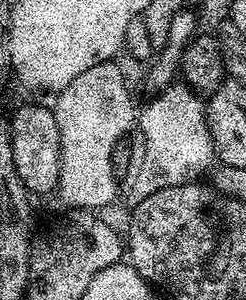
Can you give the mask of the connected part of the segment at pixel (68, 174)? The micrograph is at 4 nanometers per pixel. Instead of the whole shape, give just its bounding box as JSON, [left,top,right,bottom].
[52,60,136,208]

